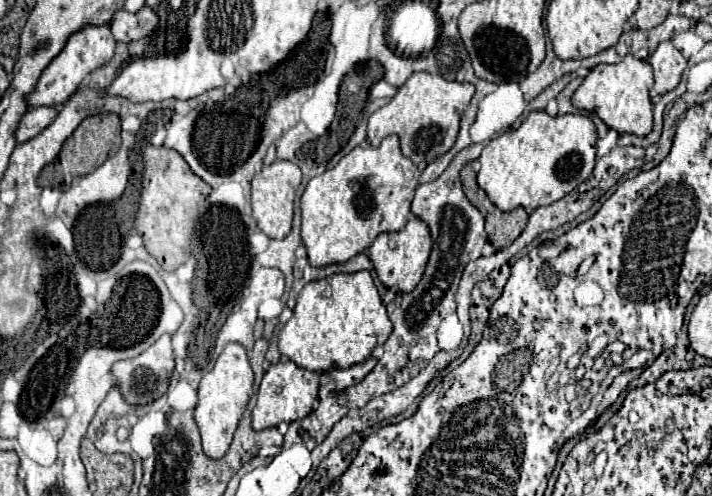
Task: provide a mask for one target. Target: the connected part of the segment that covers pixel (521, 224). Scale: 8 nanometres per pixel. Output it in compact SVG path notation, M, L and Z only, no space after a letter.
M466 165L460 171L460 179L462 179L464 193L466 193L468 201L486 219L486 233L488 233L490 243L496 247L496 251L502 251L502 249L510 247L512 241L526 229L528 213L522 207L514 209L512 213L498 211L498 207L494 207L494 203L490 203L486 193L478 187L476 173L474 173L474 169L470 165Z

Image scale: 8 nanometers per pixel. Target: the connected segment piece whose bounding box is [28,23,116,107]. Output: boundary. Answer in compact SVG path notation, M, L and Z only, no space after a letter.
M86 25L80 31L72 33L64 45L64 49L50 61L50 65L44 69L36 89L28 95L28 105L40 107L40 105L62 105L70 99L70 95L76 91L76 87L96 69L106 65L114 57L116 39L110 31L110 25Z

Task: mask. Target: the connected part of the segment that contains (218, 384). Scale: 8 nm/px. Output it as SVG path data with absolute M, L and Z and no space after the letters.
M230 343L218 357L214 369L206 373L198 385L198 405L194 409L194 421L200 429L202 449L210 459L222 459L232 443L238 421L244 415L248 399L252 397L254 373L250 369L246 351L238 343Z

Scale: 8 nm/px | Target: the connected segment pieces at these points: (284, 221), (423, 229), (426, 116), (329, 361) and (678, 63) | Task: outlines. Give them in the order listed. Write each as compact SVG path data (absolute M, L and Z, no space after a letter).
M274 161L252 179L252 217L258 223L260 231L272 239L284 239L292 227L294 213L294 193L300 185L300 169L292 161Z
M414 217L408 221L408 225L402 231L378 235L368 249L368 257L374 263L374 271L386 289L410 293L424 275L424 269L426 269L426 263L430 257L430 249L432 249L432 239L430 239L428 225L422 219Z
M414 73L394 95L390 103L374 111L368 119L368 143L372 147L378 147L380 141L388 135L398 135L400 137L400 149L402 155L414 161L416 165L422 161L432 161L434 147L442 143L446 137L448 129L458 131L460 117L468 109L468 103L474 95L474 85L470 83L454 83L446 81L440 75L430 75L430 73Z
M358 271L308 283L298 293L292 319L278 333L278 351L298 367L326 373L334 367L348 369L364 363L374 347L386 343L390 333L392 323L380 301L372 275L368 271Z
M664 41L658 45L658 49L648 57L648 63L654 69L654 87L652 95L664 95L672 89L678 87L682 81L684 69L686 69L686 59L684 55L672 45L672 41Z

